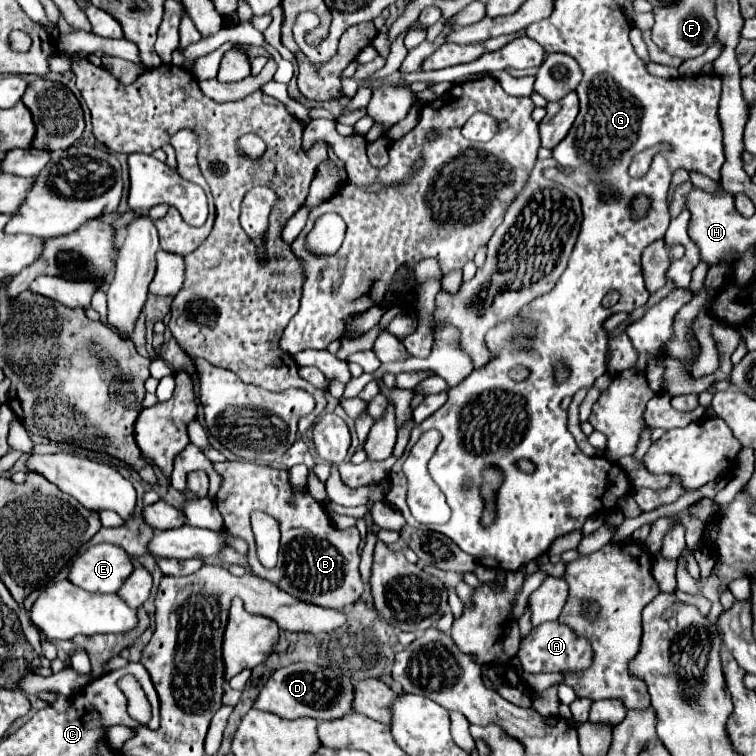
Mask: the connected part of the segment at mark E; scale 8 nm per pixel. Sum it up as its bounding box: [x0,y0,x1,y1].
[69,543,131,593]

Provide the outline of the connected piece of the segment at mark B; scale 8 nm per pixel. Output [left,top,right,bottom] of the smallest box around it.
[213,461,363,609]

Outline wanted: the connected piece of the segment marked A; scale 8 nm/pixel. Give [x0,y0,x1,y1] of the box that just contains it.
[517,621,593,673]

